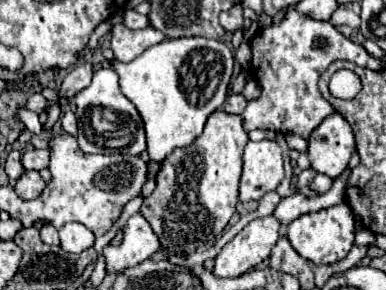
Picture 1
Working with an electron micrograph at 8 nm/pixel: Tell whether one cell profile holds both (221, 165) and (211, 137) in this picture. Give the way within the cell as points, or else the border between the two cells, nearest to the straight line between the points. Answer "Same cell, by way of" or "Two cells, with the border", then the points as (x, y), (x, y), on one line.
Same cell, by way of (216, 151)

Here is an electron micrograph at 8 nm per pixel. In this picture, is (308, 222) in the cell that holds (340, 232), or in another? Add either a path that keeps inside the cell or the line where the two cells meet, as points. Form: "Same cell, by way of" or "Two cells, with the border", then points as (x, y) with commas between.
Same cell, by way of (308, 230)

